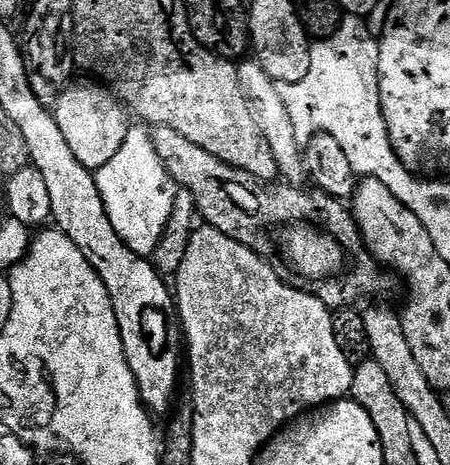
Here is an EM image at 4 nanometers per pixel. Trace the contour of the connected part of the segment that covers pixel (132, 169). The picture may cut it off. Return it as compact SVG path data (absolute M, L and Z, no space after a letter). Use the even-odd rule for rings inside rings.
M142 127L131 128L116 155L95 172L95 180L113 229L122 241L130 242L134 253L142 255L146 249L154 252L164 235L166 224L175 216L176 186L156 153L151 134L145 128L138 128Z

